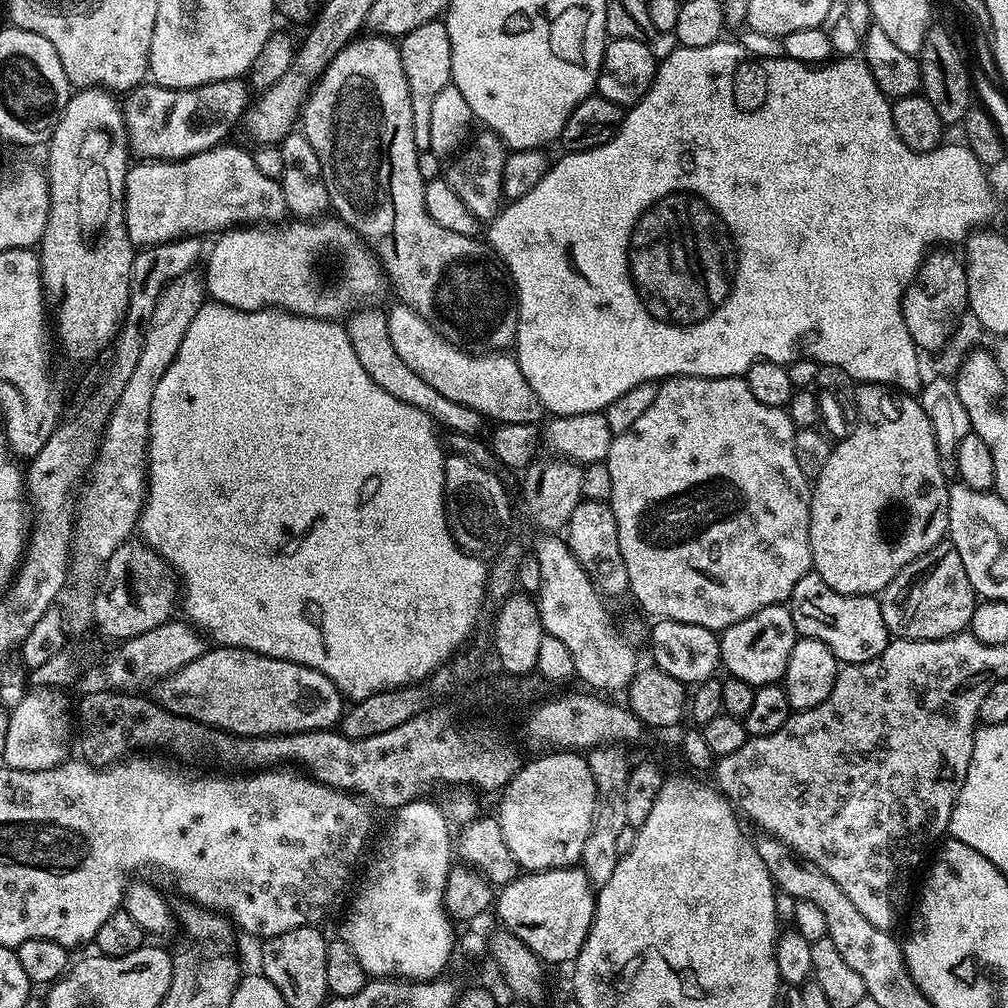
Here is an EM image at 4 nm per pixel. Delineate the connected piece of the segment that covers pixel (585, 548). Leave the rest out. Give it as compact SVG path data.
M581 498L578 506L574 506L574 514L570 514L568 519L566 539L574 558L580 563L582 570L586 570L586 574L597 589L606 594L628 592L626 562L622 562L622 554L618 546L618 526L612 513L611 503Z

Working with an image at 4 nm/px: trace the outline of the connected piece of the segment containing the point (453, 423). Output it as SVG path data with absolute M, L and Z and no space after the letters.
M383 307L364 308L361 312L354 312L346 320L350 346L354 346L354 354L358 354L358 362L362 362L366 374L370 374L370 378L374 378L374 382L378 382L386 394L398 398L398 402L406 402L406 406L418 406L418 410L425 412L441 429L449 428L449 433L458 436L473 435L477 431L475 428L485 423L486 417L478 410L470 410L470 406L462 406L446 398L446 394L438 394L434 386L426 386L426 382L422 382L422 378L418 378L418 374L414 374L414 370L410 370L402 358L398 358L394 342L390 342L388 314Z

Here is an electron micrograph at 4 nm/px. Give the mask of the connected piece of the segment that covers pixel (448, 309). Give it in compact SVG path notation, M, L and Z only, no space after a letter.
M368 34L365 37L365 40L353 39L351 44L348 44L328 63L326 70L320 75L320 79L313 84L312 91L308 93L308 99L305 100L302 109L302 131L310 142L310 146L314 146L314 154L318 154L318 162L322 166L331 211L349 228L356 231L360 239L367 245L368 251L378 261L382 272L382 267L384 267L384 272L388 275L393 290L396 291L395 299L407 308L414 309L432 329L438 334L442 334L442 338L449 340L456 348L473 354L488 354L493 350L511 349L516 343L516 327L520 313L512 277L491 244L475 236L453 234L445 227L438 226L438 222L434 222L434 218L430 218L424 197L426 182L422 178L422 174L418 174L418 152L414 146L414 113L410 111L410 86L406 82L406 70L402 70L400 49L391 39L375 34Z

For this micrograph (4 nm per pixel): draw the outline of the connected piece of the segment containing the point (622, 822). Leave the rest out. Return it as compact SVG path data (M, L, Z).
M599 746L587 753L586 759L596 787L596 813L592 819L590 838L586 838L586 846L582 846L580 864L588 876L588 881L599 886L614 874L614 866L618 866L621 856L618 854L618 837L626 825L626 782L630 778L632 768L628 764L628 756L620 746Z

